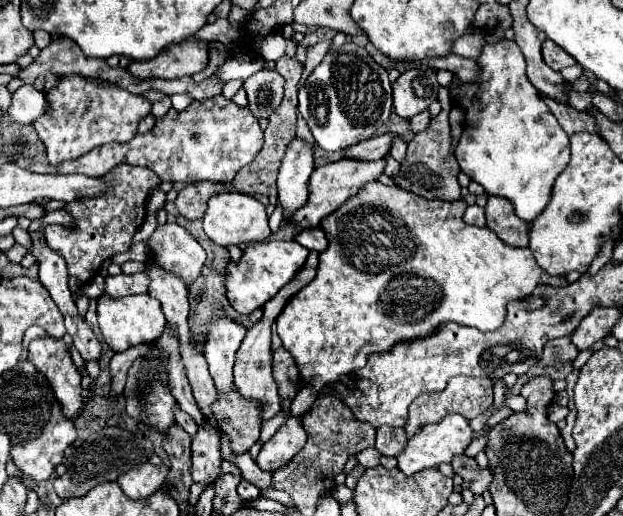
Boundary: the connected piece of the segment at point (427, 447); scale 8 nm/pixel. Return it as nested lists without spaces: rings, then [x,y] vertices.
[[[447,414],[439,422],[431,422],[427,426],[421,426],[417,430],[417,434],[407,440],[407,446],[397,456],[397,468],[403,474],[411,476],[411,474],[415,474],[415,472],[419,472],[423,468],[433,468],[433,466],[439,466],[443,462],[451,462],[451,458],[455,454],[465,452],[465,448],[469,446],[471,440],[473,440],[473,430],[469,428],[469,422],[459,414]]]

